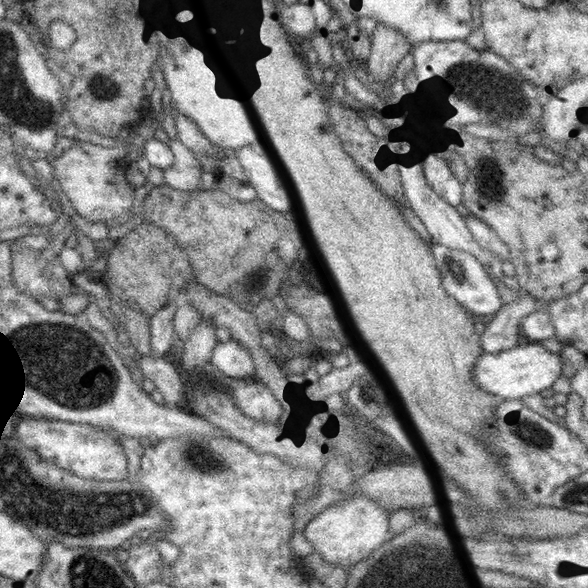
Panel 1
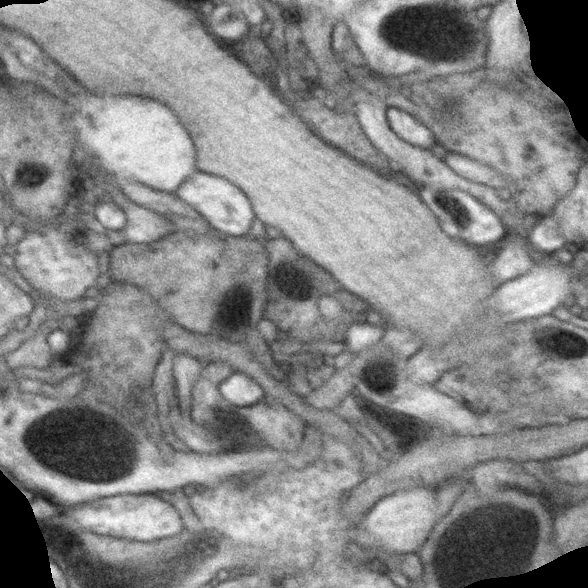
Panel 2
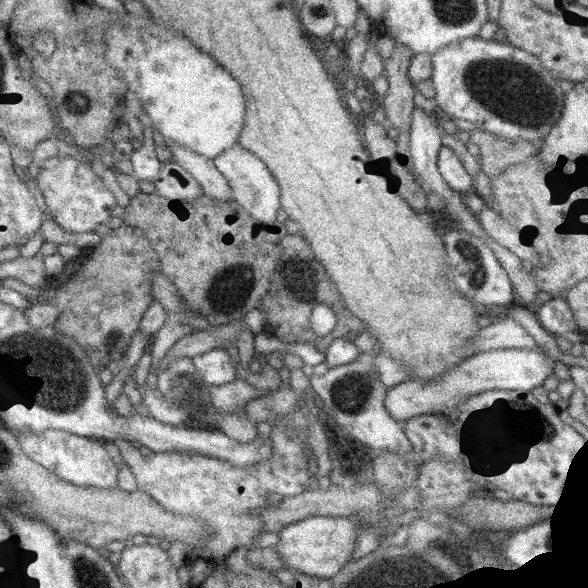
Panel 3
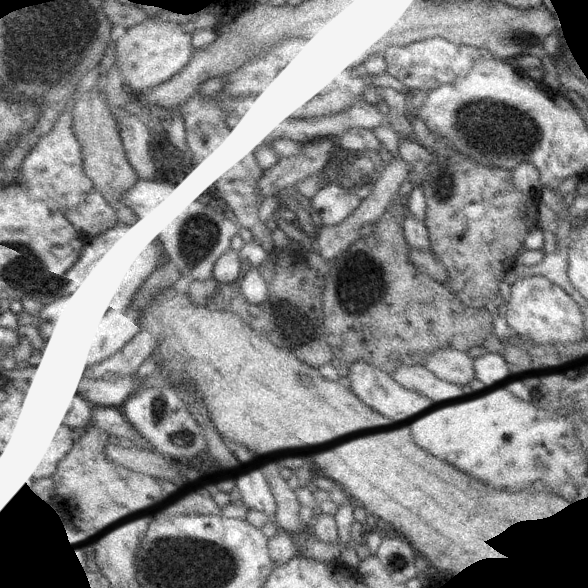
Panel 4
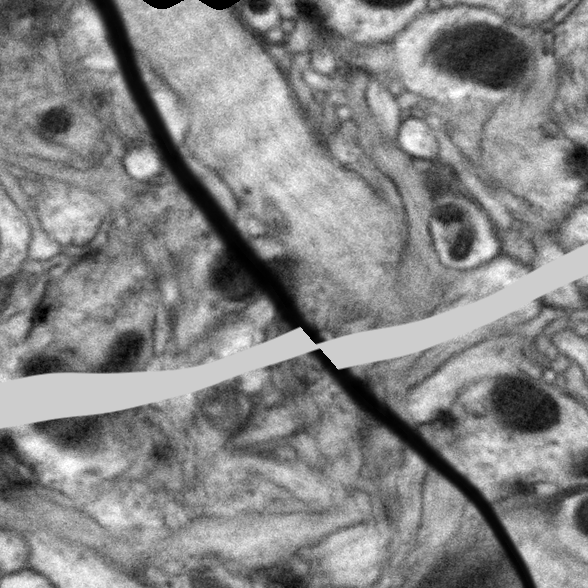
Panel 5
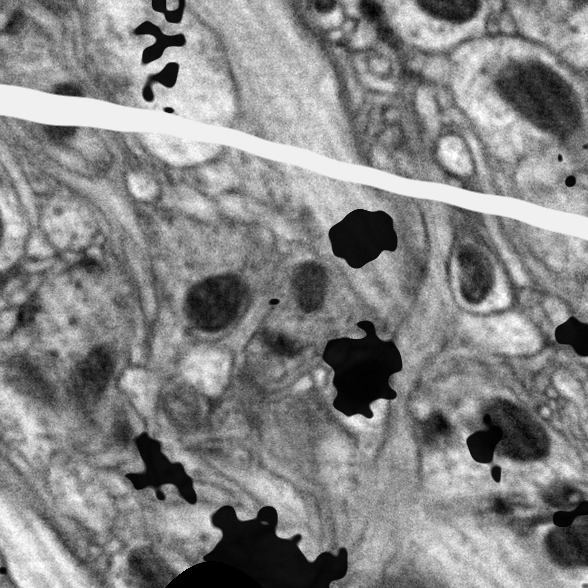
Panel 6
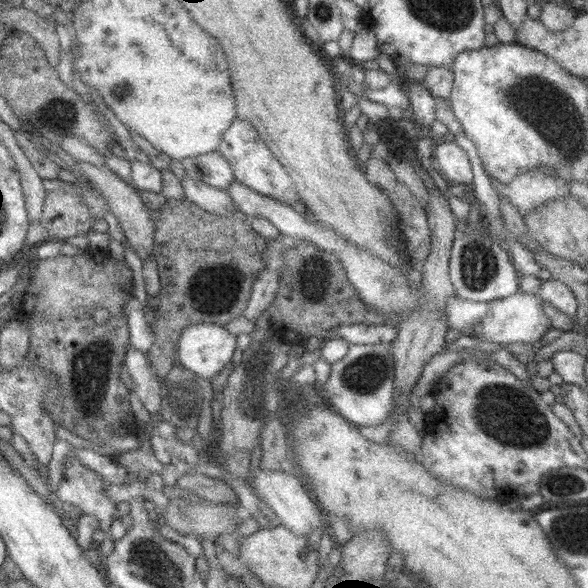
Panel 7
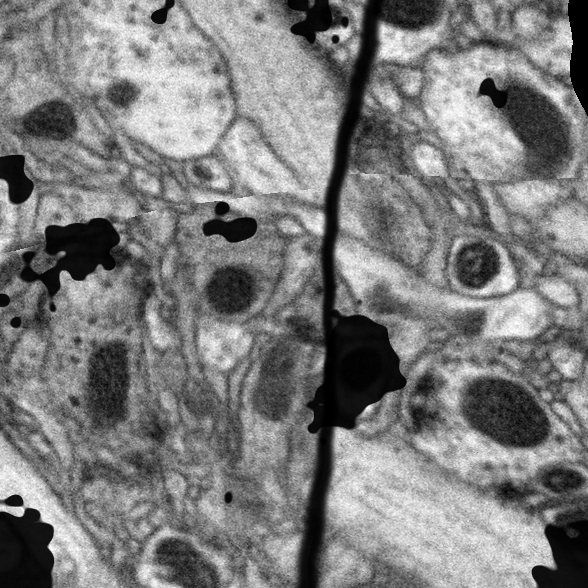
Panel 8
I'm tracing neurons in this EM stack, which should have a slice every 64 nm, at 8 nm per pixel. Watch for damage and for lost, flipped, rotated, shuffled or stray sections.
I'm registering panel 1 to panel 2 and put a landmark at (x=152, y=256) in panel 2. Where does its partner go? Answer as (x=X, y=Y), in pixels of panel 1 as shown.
(x=189, y=206)

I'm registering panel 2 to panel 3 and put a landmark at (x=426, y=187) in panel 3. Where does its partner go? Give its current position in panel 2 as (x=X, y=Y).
(x=386, y=151)

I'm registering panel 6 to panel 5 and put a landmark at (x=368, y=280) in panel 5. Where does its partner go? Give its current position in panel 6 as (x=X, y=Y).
(x=387, y=299)

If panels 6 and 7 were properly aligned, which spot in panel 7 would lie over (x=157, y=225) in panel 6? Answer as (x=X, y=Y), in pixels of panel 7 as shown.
(x=160, y=212)

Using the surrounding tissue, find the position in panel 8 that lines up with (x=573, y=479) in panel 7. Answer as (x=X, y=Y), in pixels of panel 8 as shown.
(x=576, y=477)

